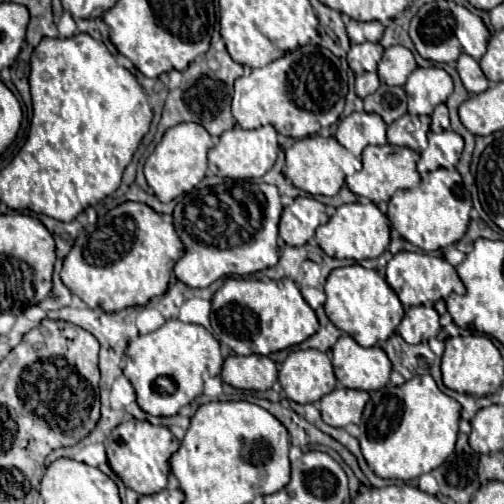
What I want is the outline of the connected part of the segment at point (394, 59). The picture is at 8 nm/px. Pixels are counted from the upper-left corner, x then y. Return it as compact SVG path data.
M390 46L378 62L378 76L380 82L388 86L404 86L414 68L418 68L418 64L408 48Z

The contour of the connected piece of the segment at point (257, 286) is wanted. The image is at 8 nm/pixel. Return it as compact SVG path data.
M226 280L212 298L212 312L216 318L216 332L220 342L230 346L236 354L270 354L296 346L316 334L318 318L302 298L300 288L290 280Z

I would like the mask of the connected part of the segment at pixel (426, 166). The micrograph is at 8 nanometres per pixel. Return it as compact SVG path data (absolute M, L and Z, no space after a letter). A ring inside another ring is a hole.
M452 130L428 134L428 148L422 150L418 172L432 172L436 168L454 168L464 150L464 140Z

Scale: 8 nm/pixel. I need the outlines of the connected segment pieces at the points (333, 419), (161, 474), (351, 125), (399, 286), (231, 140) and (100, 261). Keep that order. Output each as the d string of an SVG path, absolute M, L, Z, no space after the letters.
M338 386L320 400L322 420L336 428L344 428L348 424L360 424L362 410L368 398L370 396L364 390L350 390Z
M134 418L118 424L110 432L106 442L110 468L120 476L120 480L128 488L132 488L138 494L156 494L164 488L181 491L177 478L170 473L170 458L178 448L180 448L180 442L166 426L154 426L150 422L142 422Z
M352 112L342 118L334 136L348 152L360 158L368 144L386 144L386 124L370 112Z
M398 252L388 264L386 264L386 282L390 288L398 294L400 302L404 306L420 306L428 302L444 300L448 294L456 292L460 296L466 294L466 288L462 280L458 278L452 264L448 264L444 258L428 256L424 252Z
M234 126L232 130L224 132L218 144L208 152L208 170L222 178L260 178L264 176L276 162L278 154L278 132L272 126L260 126L256 130L244 130Z
M124 202L114 210L108 210L98 218L94 228L82 230L74 248L64 260L64 268L60 272L62 282L76 294L80 300L88 304L88 308L102 308L104 312L118 312L132 306L144 306L152 298L162 296L168 288L168 280L174 264L184 256L184 244L178 238L172 222L164 220L152 208L140 202Z

